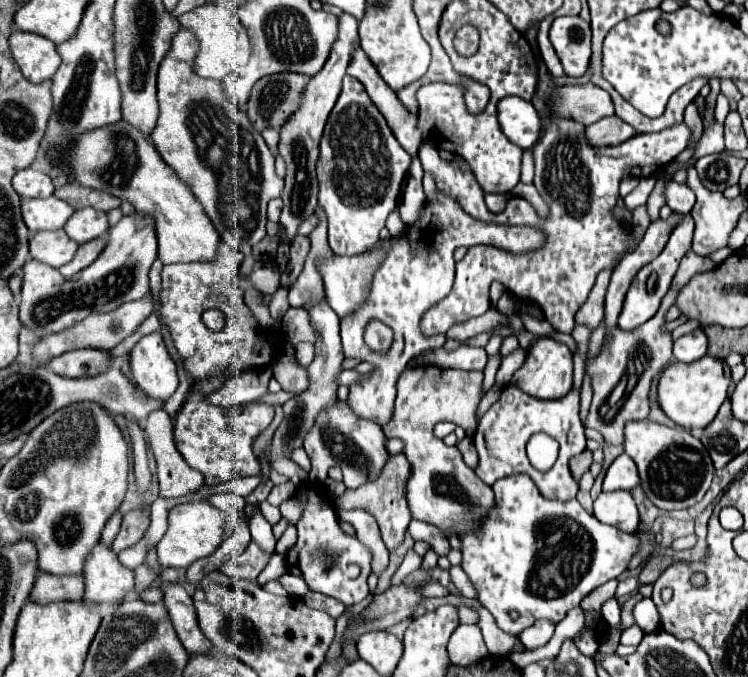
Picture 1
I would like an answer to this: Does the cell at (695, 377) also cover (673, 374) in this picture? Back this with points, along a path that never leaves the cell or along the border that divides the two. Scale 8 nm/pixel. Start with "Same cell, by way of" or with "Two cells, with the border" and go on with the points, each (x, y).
Same cell, by way of (691, 381)

